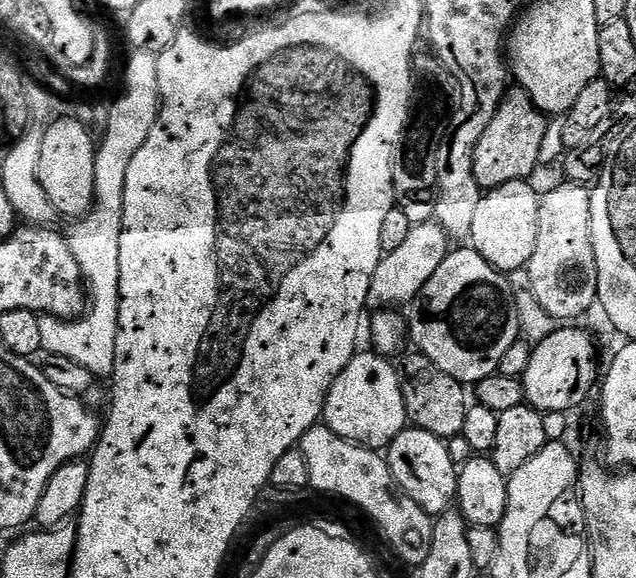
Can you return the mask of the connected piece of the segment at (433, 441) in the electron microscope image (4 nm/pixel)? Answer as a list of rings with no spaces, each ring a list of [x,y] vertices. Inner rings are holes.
[[[407,428],[401,430],[388,447],[390,471],[398,489],[416,500],[425,514],[431,516],[445,515],[455,505],[458,496],[459,467],[456,462],[454,466],[454,458],[446,446],[449,445],[432,436],[432,432]]]

